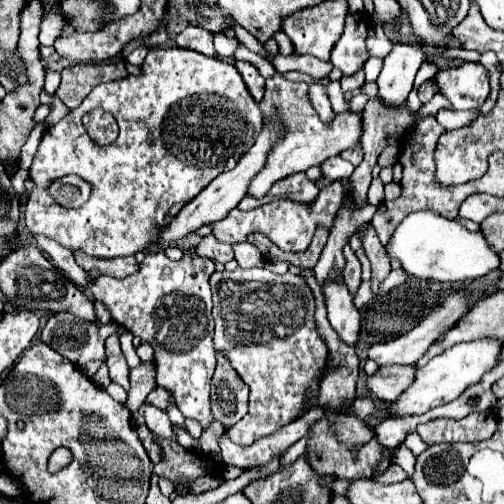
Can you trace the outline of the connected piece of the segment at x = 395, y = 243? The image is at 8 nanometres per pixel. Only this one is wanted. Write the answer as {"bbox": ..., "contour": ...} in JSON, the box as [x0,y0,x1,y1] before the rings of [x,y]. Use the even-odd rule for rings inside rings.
{"bbox":[386,211,500,283],"contour":[[[434,211],[410,213],[394,231],[390,245],[386,247],[390,257],[398,257],[402,267],[420,279],[434,279],[438,283],[466,283],[480,279],[500,265],[500,255],[486,243],[486,237],[478,231],[472,233],[456,219],[446,219]]]}

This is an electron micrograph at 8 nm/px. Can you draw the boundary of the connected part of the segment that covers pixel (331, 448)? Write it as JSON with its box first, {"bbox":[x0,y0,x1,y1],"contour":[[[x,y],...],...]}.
{"bbox":[306,419,382,481],"contour":[[[318,419],[318,423],[314,423],[314,427],[310,427],[310,431],[308,431],[306,455],[308,455],[310,467],[314,467],[314,471],[318,475],[332,475],[336,479],[354,481],[354,479],[366,479],[372,475],[372,471],[378,465],[378,459],[382,457],[382,449],[378,445],[378,439],[372,439],[370,443],[362,445],[358,453],[352,453],[334,439],[334,433],[330,431],[330,423],[326,419]]]}

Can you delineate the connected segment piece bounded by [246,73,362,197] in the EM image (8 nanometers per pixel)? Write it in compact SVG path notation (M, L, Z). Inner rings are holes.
M276 73L274 77L266 79L266 93L264 93L264 99L260 101L260 109L262 109L264 121L270 121L274 117L280 121L280 125L284 127L284 135L268 151L266 165L262 167L262 171L250 181L250 187L246 193L250 197L264 197L278 179L306 171L312 165L324 163L328 157L340 155L344 149L354 147L358 143L358 139L362 137L360 113L350 113L350 111L338 113L332 123L322 123L310 103L308 85L288 81L288 79L284 79L282 73Z

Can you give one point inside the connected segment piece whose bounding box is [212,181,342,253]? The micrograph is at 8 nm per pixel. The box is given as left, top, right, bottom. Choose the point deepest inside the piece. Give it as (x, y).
(290, 225)

